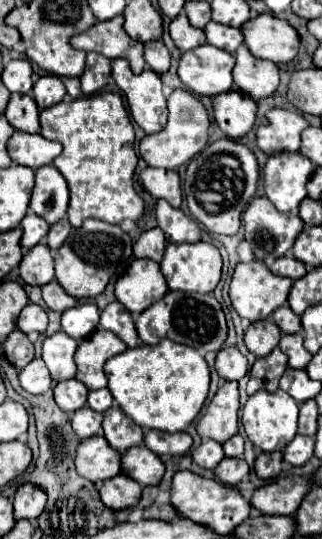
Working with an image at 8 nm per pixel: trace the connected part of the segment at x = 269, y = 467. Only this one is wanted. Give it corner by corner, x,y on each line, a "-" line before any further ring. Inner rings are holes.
261,452
257,458
255,458
255,474
263,480
273,480
281,474
281,462
283,462
283,456
281,452

